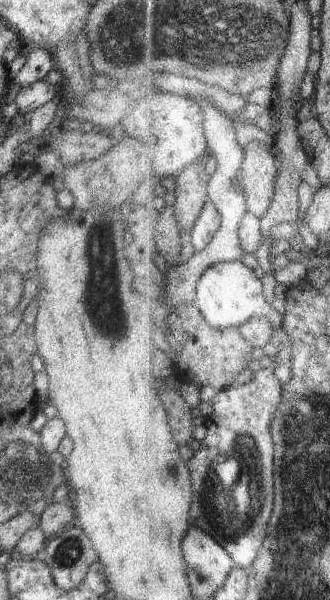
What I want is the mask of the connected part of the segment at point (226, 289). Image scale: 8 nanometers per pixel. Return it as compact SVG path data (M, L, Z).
M240 260L218 263L206 271L202 282L200 282L200 288L198 288L198 306L202 308L202 312L210 320L208 324L212 328L219 330L230 326L240 328L250 319L266 315L266 318L272 322L274 329L282 334L284 315L274 309L273 305L270 305L270 302L266 300L261 272L253 270Z

